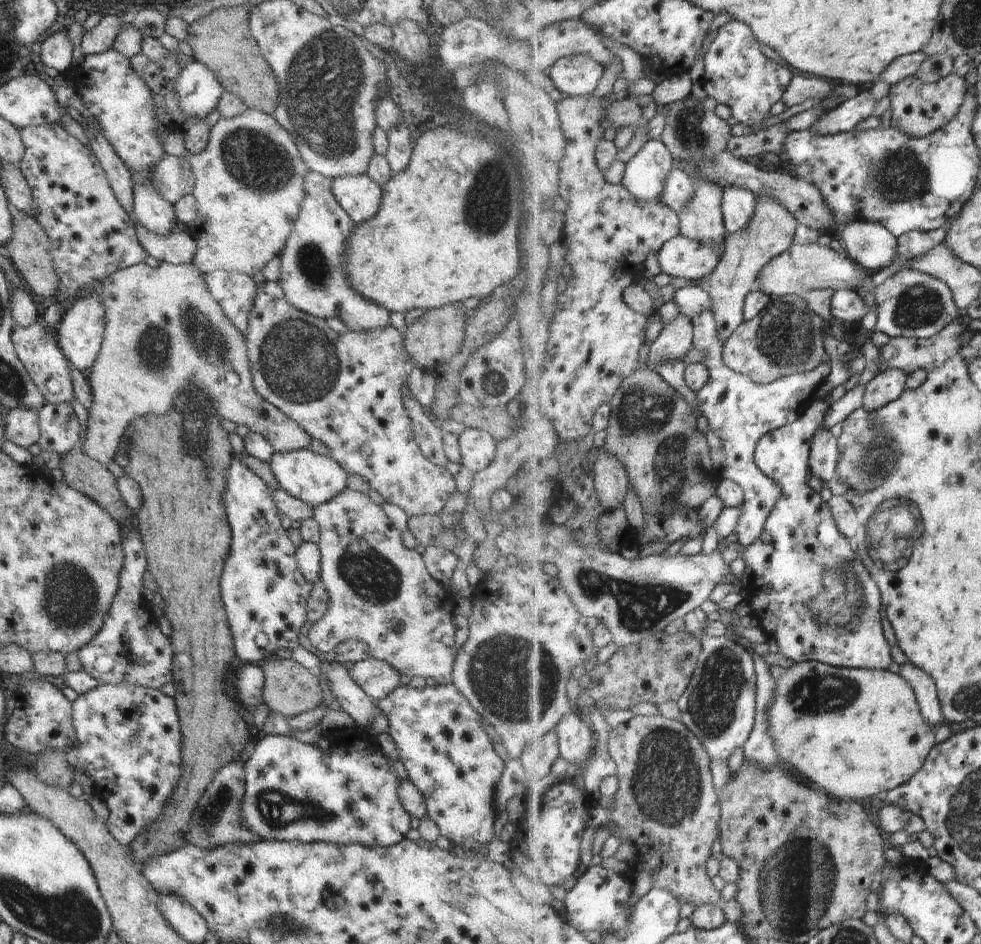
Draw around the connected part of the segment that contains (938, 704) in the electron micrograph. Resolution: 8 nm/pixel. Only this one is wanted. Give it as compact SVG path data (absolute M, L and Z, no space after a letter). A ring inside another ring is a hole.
M908 662L901 668L901 675L915 688L921 711L927 722L938 728L946 724L948 721L944 715L939 686L932 674Z

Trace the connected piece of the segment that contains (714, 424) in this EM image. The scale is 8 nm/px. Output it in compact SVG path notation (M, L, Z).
M705 310L693 320L693 324L695 348L706 354L705 364L711 373L710 382L699 393L701 410L710 425L708 441L712 443L712 456L723 479L734 480L745 489L745 512L737 534L740 544L750 547L763 537L768 520L783 496L781 484L764 474L758 464L753 462L756 446L763 436L800 421L818 399L819 389L828 381L833 369L829 363L823 363L814 371L795 373L764 385L753 380L750 375L738 373L726 365L726 344L714 311Z

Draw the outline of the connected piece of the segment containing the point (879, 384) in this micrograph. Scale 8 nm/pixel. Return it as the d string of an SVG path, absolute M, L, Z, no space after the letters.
M901 369L880 372L869 384L864 408L869 412L878 411L896 402L908 389L908 380L909 374Z

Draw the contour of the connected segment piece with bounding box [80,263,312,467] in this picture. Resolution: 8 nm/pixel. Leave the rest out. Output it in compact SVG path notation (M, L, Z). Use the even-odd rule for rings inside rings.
M146 263L133 265L110 274L100 282L99 289L105 324L100 353L86 374L94 400L88 410L86 441L80 449L85 456L108 467L115 460L126 426L138 416L166 414L172 408L174 398L188 386L205 395L210 403L214 402L219 416L238 425L246 425L252 433L260 434L275 453L308 449L312 441L310 436L257 394L253 386L245 336L226 317L220 304L208 291L202 272L194 264L163 263L156 268Z

